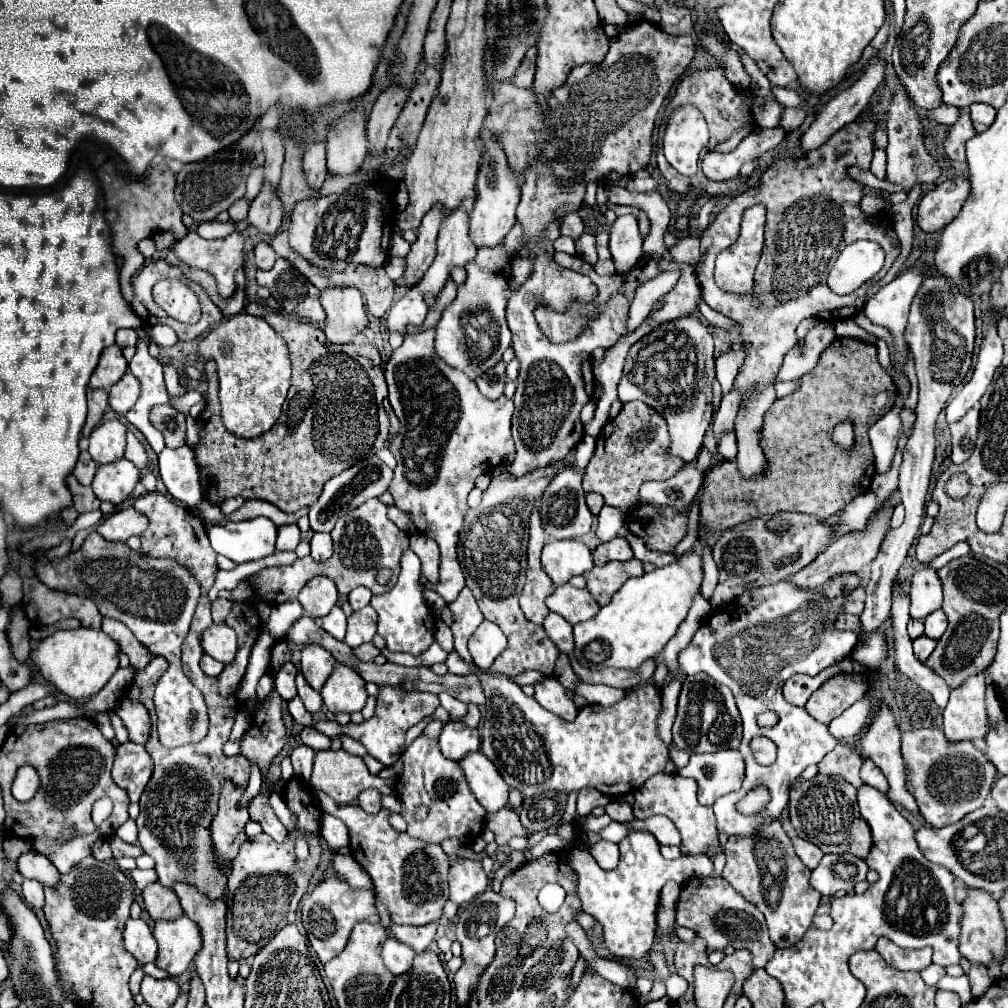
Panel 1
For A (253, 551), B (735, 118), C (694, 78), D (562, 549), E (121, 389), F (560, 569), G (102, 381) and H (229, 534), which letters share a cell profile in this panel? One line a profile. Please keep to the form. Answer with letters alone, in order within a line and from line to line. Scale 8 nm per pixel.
A H
B C
D F
E
G

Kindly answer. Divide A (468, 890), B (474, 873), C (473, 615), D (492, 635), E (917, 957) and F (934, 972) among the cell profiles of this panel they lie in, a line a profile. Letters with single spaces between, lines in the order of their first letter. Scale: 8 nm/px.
A B
C
D
E
F

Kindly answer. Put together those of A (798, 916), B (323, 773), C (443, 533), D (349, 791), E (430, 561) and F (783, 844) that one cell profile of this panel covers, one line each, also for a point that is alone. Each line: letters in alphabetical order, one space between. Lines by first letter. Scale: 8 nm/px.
A F
B D
C
E

